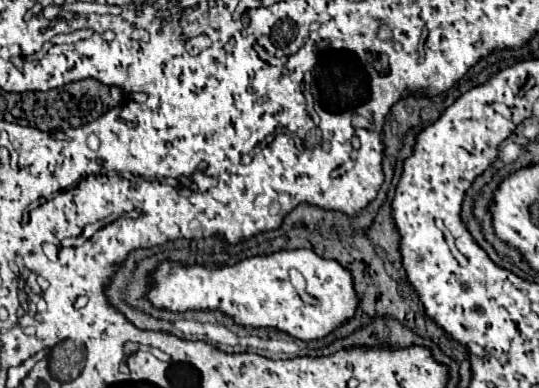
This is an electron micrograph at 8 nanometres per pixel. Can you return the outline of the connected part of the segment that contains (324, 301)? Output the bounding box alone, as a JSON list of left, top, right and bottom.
[151,250,357,340]

